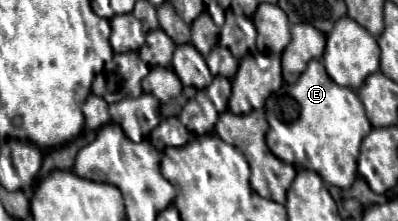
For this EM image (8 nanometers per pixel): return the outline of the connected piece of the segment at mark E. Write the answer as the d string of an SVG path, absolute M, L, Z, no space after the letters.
M312 60L308 68L304 70L304 74L298 78L298 82L282 84L282 88L266 100L266 118L270 124L270 130L266 134L266 144L276 158L292 166L302 166L302 168L318 172L326 184L332 184L338 188L352 186L356 178L356 160L358 160L360 144L364 136L372 130L372 126L364 114L364 106L358 94L352 88L338 86L326 74L320 60Z

